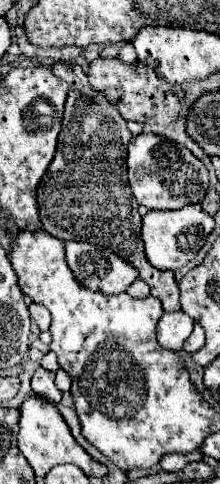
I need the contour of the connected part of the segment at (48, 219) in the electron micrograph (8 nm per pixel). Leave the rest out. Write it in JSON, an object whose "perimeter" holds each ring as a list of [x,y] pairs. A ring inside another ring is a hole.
{"perimeter":[[[57,63],[53,73],[67,81],[71,89],[65,103],[63,129],[59,133],[55,159],[37,187],[43,229],[61,241],[87,241],[111,249],[139,271],[139,279],[151,287],[151,295],[163,303],[165,311],[181,309],[179,287],[173,281],[173,271],[165,273],[153,269],[143,253],[141,215],[127,185],[125,157],[133,135],[129,133],[125,119],[117,109],[105,103],[101,93],[87,85],[87,77],[79,65]]]}

